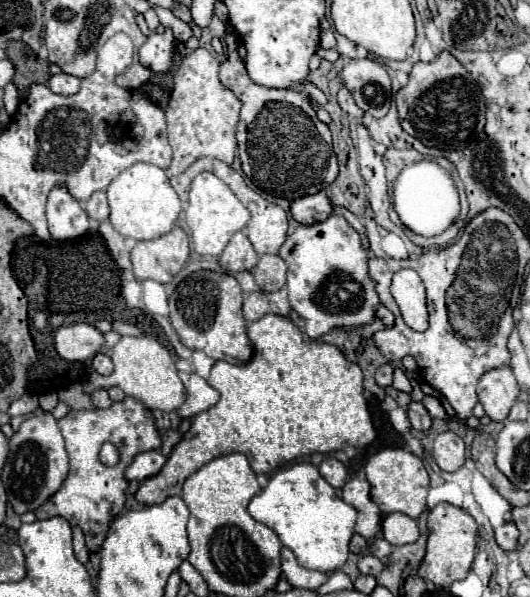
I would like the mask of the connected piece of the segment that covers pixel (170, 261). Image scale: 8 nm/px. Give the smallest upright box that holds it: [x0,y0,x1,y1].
[132,227,188,283]

